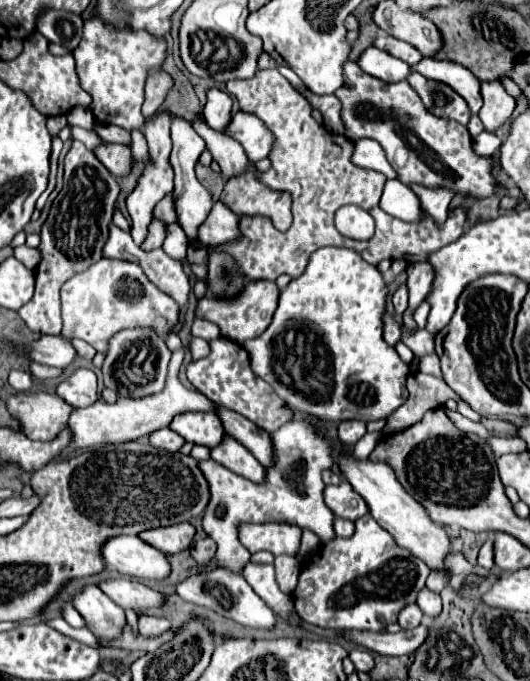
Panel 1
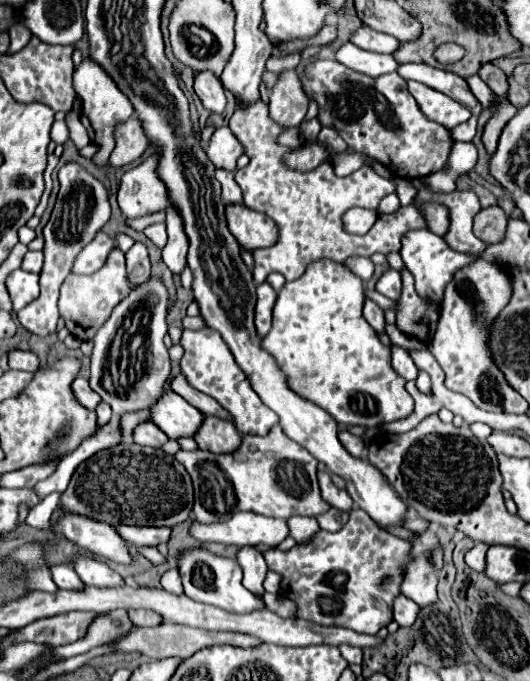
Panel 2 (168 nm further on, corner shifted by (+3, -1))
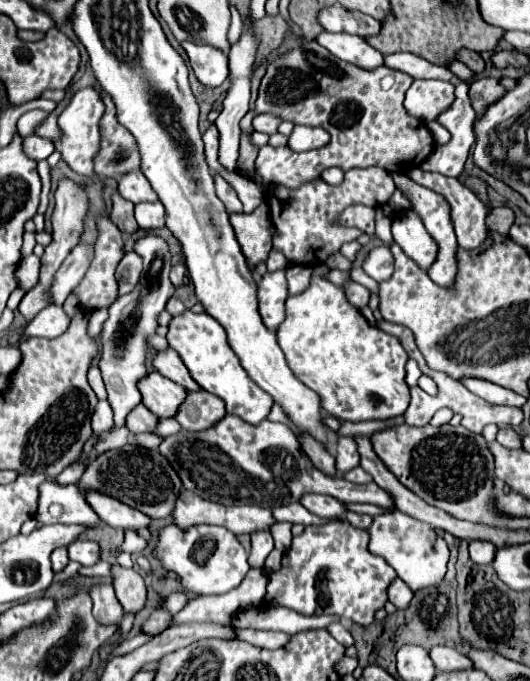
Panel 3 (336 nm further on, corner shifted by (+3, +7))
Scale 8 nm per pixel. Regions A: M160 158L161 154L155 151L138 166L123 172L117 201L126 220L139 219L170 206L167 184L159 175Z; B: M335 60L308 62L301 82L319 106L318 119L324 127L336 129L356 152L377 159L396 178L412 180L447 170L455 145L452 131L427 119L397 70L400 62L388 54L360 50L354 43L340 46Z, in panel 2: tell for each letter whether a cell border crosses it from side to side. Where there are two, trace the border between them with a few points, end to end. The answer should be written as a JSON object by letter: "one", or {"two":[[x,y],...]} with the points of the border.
{"A":"one","B":{"two":[[334,60],[338,60],[345,66],[362,74],[374,77],[387,72],[396,72]]}}

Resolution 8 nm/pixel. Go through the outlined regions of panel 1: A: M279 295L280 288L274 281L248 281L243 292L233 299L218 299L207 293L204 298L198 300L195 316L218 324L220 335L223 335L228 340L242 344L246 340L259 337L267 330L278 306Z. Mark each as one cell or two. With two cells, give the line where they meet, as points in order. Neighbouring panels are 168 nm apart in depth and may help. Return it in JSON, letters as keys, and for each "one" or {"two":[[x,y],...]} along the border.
{"A":"one"}

